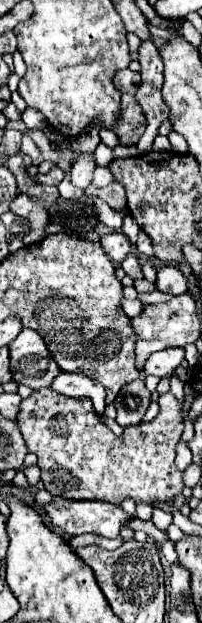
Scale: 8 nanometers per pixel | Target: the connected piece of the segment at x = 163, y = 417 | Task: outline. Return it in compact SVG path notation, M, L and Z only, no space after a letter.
M43 388L43 390L33 390L33 394L21 402L17 424L27 442L27 448L37 454L39 468L43 472L41 474L43 486L53 496L63 496L69 500L105 500L111 504L121 504L127 498L133 498L137 504L149 504L149 506L155 506L157 502L171 504L183 490L181 470L173 462L175 448L183 432L183 418L181 418L181 406L171 392L159 396L159 406L161 410L153 420L126 427L123 436L119 438L99 420L91 400L67 398L63 394L53 392L51 388Z

